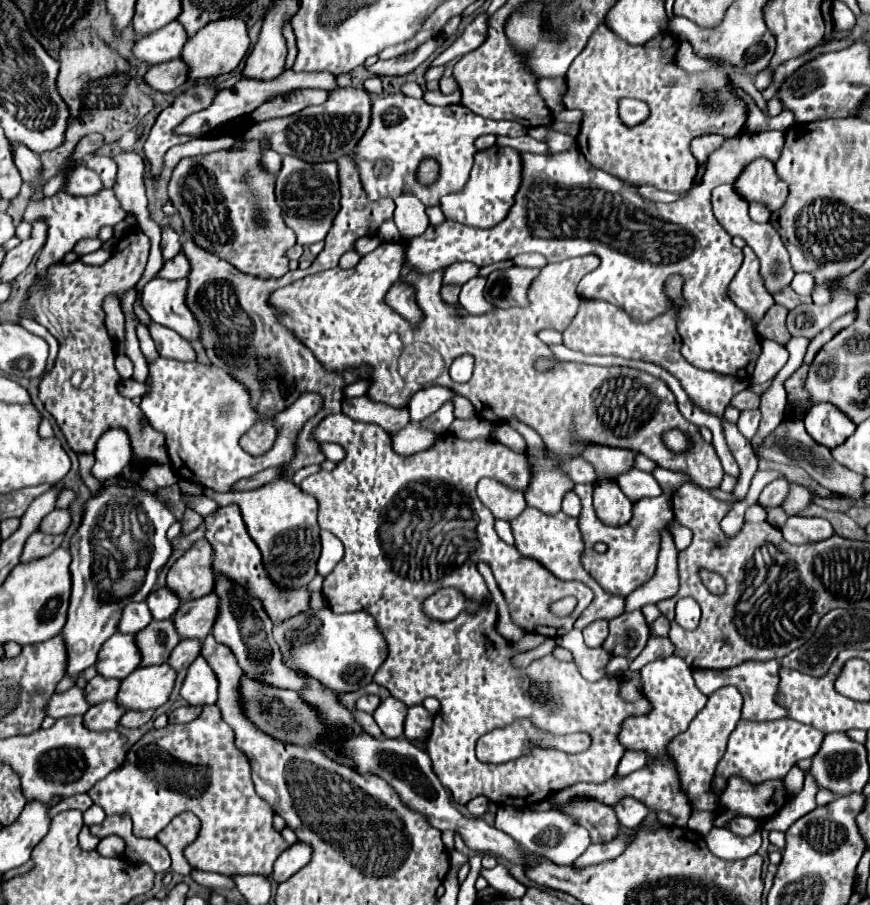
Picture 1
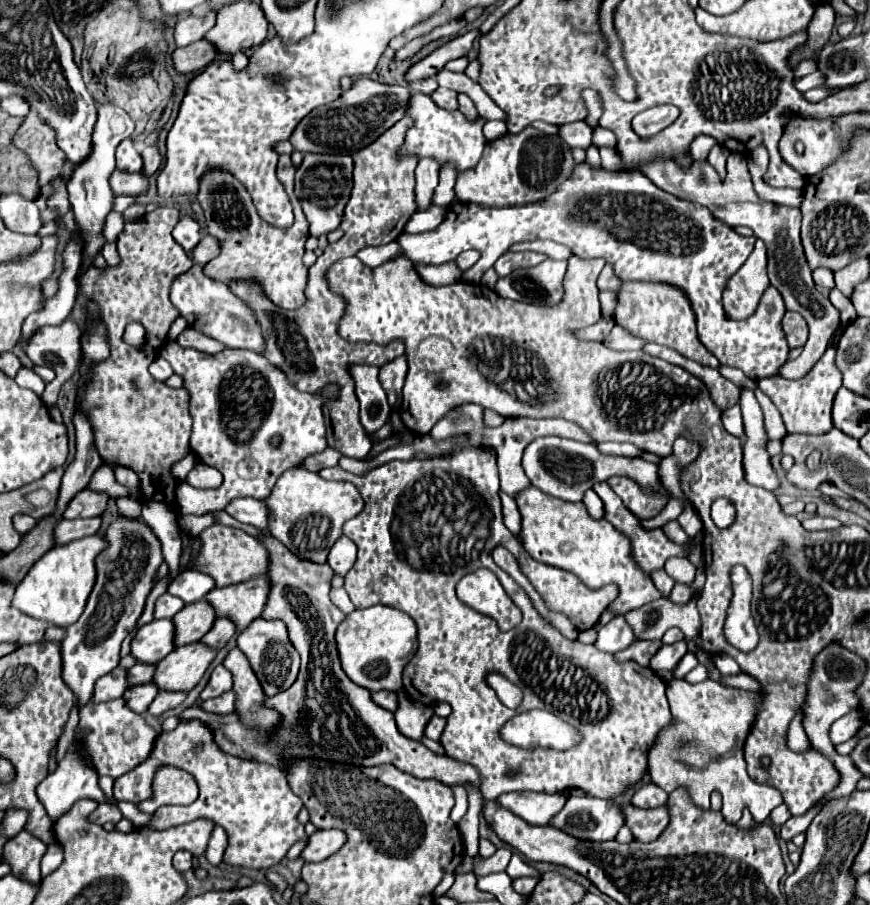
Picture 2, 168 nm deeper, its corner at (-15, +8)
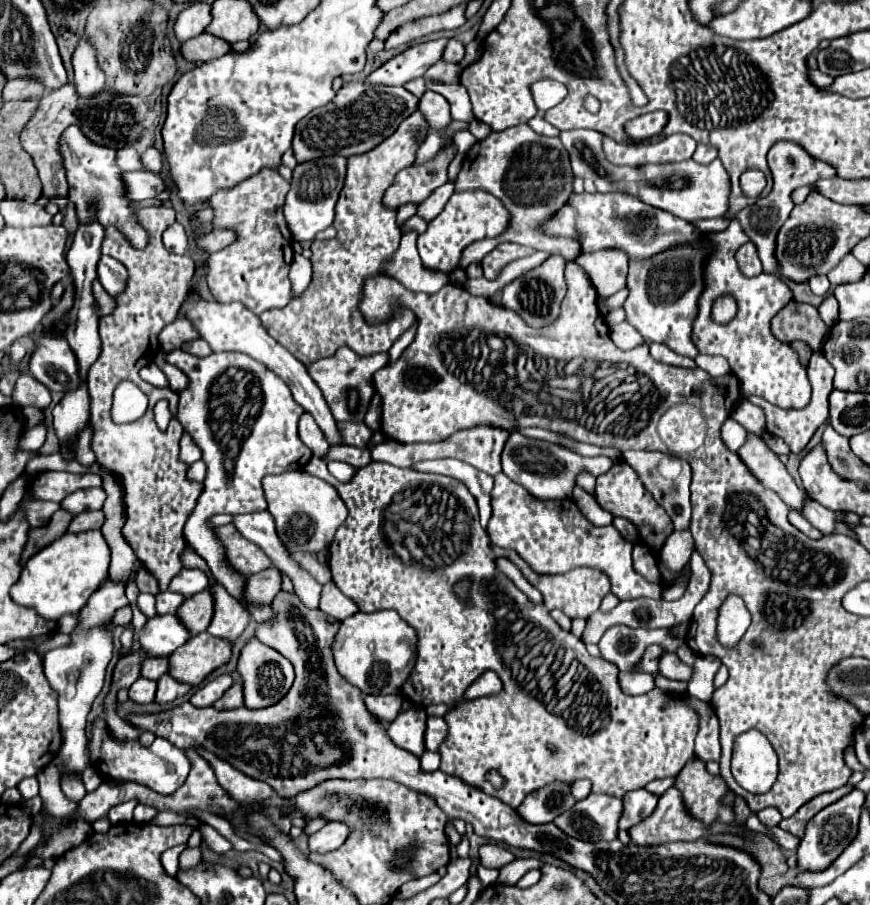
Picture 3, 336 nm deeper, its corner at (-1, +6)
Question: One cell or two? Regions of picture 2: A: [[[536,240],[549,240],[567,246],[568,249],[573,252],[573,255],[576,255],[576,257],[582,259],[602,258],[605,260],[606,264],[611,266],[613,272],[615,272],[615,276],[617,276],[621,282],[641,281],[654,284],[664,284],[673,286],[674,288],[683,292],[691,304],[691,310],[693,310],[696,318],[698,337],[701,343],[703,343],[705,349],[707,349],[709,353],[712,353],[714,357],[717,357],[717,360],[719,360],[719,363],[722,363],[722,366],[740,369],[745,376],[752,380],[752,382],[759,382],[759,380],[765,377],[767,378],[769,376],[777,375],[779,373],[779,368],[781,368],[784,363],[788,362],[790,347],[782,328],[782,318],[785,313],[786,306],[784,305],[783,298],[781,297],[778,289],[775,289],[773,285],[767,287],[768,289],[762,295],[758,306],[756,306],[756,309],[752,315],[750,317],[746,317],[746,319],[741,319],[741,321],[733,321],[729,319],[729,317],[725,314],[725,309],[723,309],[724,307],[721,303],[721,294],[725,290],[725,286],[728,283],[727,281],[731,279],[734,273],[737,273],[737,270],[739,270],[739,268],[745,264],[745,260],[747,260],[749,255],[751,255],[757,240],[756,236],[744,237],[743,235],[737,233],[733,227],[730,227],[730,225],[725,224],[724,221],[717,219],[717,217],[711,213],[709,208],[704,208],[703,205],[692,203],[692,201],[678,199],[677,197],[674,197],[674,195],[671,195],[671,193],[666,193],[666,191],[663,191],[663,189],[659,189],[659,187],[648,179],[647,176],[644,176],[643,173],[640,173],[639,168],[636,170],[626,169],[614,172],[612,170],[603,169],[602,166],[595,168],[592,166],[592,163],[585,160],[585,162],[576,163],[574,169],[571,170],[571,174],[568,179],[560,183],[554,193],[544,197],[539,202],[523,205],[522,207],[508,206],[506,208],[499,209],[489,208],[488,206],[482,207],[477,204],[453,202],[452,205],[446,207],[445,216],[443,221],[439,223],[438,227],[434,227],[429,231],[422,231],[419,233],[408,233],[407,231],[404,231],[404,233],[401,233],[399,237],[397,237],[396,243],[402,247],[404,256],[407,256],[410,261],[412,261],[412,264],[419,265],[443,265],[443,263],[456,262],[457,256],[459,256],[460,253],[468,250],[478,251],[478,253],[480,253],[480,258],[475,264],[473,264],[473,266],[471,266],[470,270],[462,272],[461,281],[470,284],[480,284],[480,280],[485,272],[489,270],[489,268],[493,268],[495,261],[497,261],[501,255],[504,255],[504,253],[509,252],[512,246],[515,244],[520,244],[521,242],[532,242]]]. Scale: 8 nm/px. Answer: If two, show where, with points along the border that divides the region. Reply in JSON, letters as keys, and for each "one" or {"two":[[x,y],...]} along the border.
{"A":"one"}

